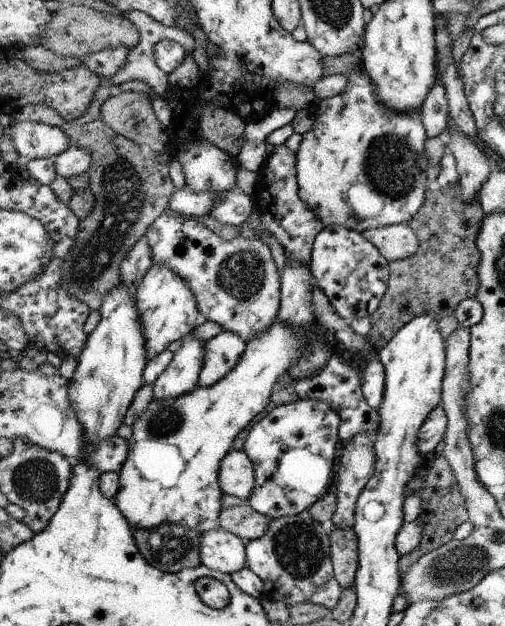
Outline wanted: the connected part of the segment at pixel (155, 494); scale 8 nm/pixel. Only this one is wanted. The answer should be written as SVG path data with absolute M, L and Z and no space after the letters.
M317 321L313 322L313 326L309 330L295 330L293 326L289 326L287 322L277 322L267 332L261 332L259 336L251 338L247 343L247 348L245 349L245 354L241 357L241 362L228 374L223 380L217 382L216 385L205 387L200 387L197 385L197 388L193 392L188 392L179 396L179 398L165 398L163 402L159 400L152 400L145 410L143 410L143 416L137 418L137 422L131 426L133 430L133 436L126 440L130 447L128 460L125 461L124 468L118 472L119 476L119 490L115 494L115 498L112 499L117 505L117 510L121 511L121 514L125 515L125 518L128 519L129 526L135 530L140 528L141 530L147 530L147 528L157 528L161 524L179 524L179 526L185 526L189 530L195 530L195 532L205 532L207 530L215 530L220 528L220 513L223 512L221 507L221 496L223 496L224 491L220 487L220 468L223 464L223 460L228 456L229 450L233 448L237 437L240 435L241 430L249 429L251 424L258 419L258 417L263 415L263 412L267 409L269 401L272 398L272 390L275 388L276 383L283 379L283 375L287 373L295 364L299 362L301 358L301 353L304 353L305 350L308 350L309 346L315 346L315 344L321 344L321 342L330 341L331 337L323 330L321 324L317 324Z

